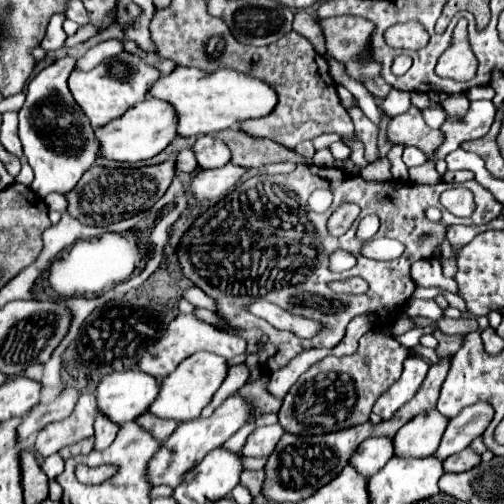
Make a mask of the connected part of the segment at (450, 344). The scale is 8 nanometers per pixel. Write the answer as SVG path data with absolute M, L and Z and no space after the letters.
M440 330L434 332L434 338L438 340L438 348L436 348L436 354L438 356L446 356L446 354L456 354L464 342L464 336L446 336L442 334Z

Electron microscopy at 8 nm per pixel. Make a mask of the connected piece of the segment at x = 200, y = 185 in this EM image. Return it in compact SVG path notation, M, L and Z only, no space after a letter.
M228 162L222 168L200 170L192 178L192 194L198 200L218 200L218 198L224 198L226 194L230 194L236 188L236 184L242 180L242 176L246 172L248 172L248 168L236 166L232 162Z

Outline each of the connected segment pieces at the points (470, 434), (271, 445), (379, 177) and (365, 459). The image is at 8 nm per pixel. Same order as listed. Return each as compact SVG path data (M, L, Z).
M476 402L472 406L466 406L458 416L454 416L450 420L450 426L436 452L438 458L444 460L444 458L468 448L474 438L484 434L484 430L492 422L492 418L494 418L494 408L488 402Z
M280 424L274 426L262 426L256 428L254 434L248 438L246 446L242 448L244 456L270 456L276 448L276 444L280 442L284 430Z
M380 157L368 164L362 171L362 178L368 181L384 182L392 179L391 164L386 157Z
M368 438L364 446L360 446L354 456L352 464L360 474L372 476L380 468L386 466L386 462L394 456L394 440L392 438Z

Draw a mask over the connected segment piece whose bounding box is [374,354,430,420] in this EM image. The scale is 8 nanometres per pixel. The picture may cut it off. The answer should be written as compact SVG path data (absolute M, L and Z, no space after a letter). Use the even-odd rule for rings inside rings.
M416 354L408 356L404 362L402 376L398 378L398 382L394 382L394 386L382 398L378 398L374 412L378 416L382 416L384 420L388 420L402 404L406 404L410 398L414 398L420 384L424 382L429 368L430 365L424 358L416 356Z

